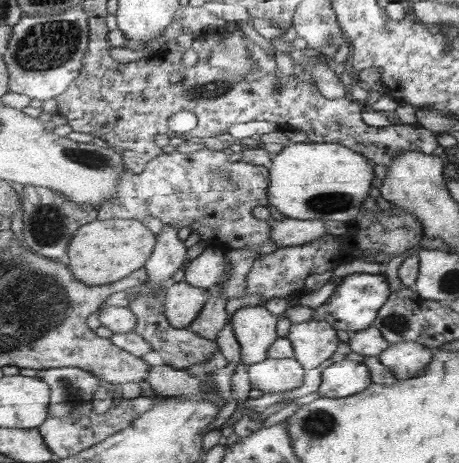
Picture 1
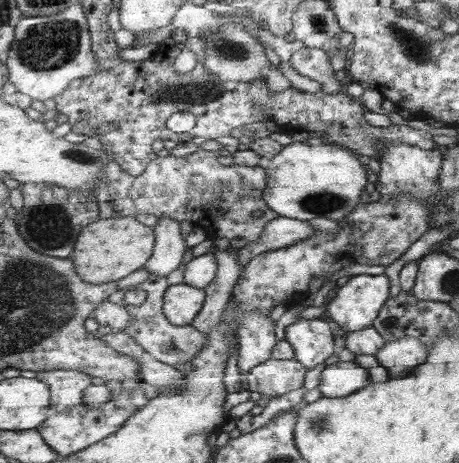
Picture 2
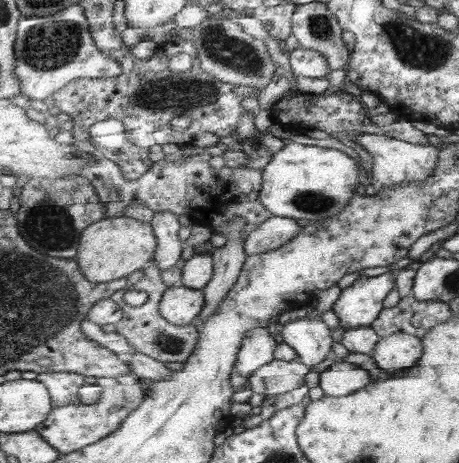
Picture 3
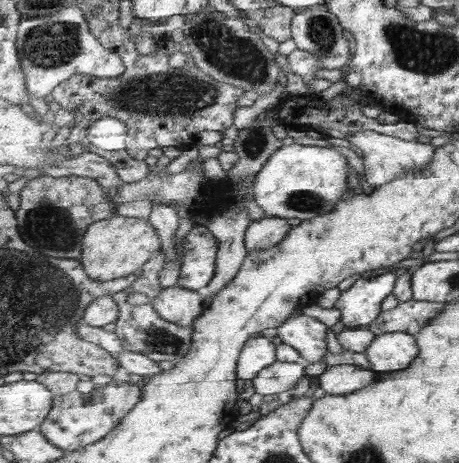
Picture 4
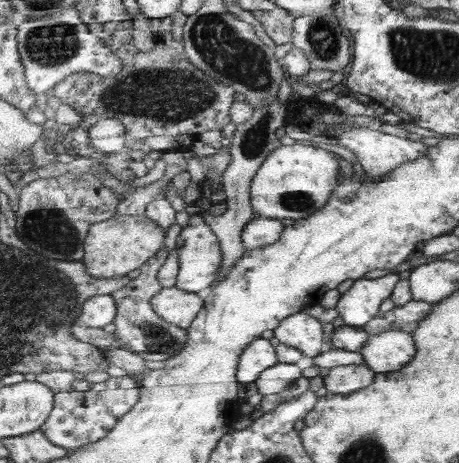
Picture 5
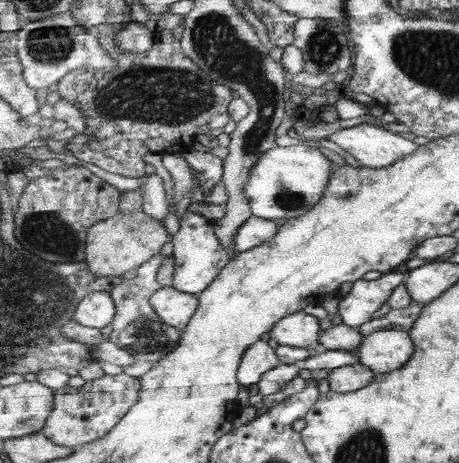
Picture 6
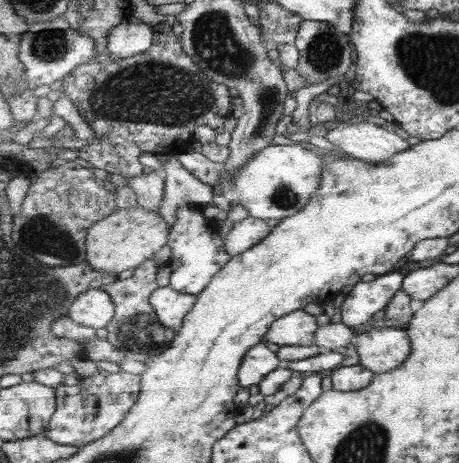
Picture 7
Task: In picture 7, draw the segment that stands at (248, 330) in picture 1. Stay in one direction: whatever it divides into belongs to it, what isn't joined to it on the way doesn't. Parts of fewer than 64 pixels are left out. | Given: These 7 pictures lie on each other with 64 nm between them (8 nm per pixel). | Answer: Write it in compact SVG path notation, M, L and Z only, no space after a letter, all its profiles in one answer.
M265 343L251 348L238 372L240 385L245 388L258 385L265 380L267 374L279 369L282 363L277 353L265 346Z

